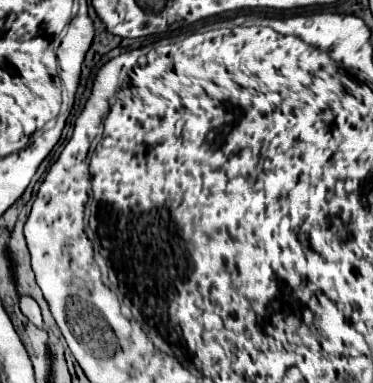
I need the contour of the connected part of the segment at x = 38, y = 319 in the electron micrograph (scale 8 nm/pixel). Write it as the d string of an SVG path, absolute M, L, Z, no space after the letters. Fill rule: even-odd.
M22 296L20 298L20 310L22 314L38 328L44 326L44 320L42 320L42 312L40 312L40 306L36 304L36 300L32 300L30 296Z

